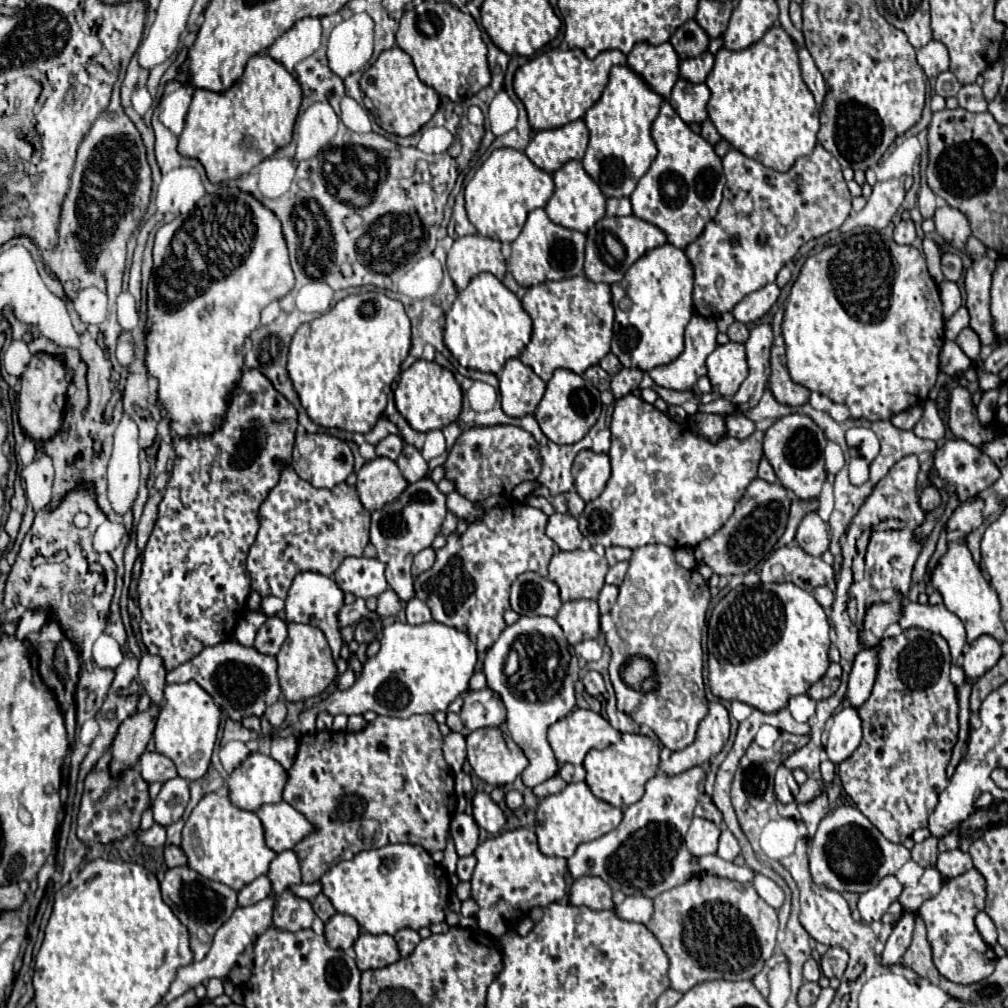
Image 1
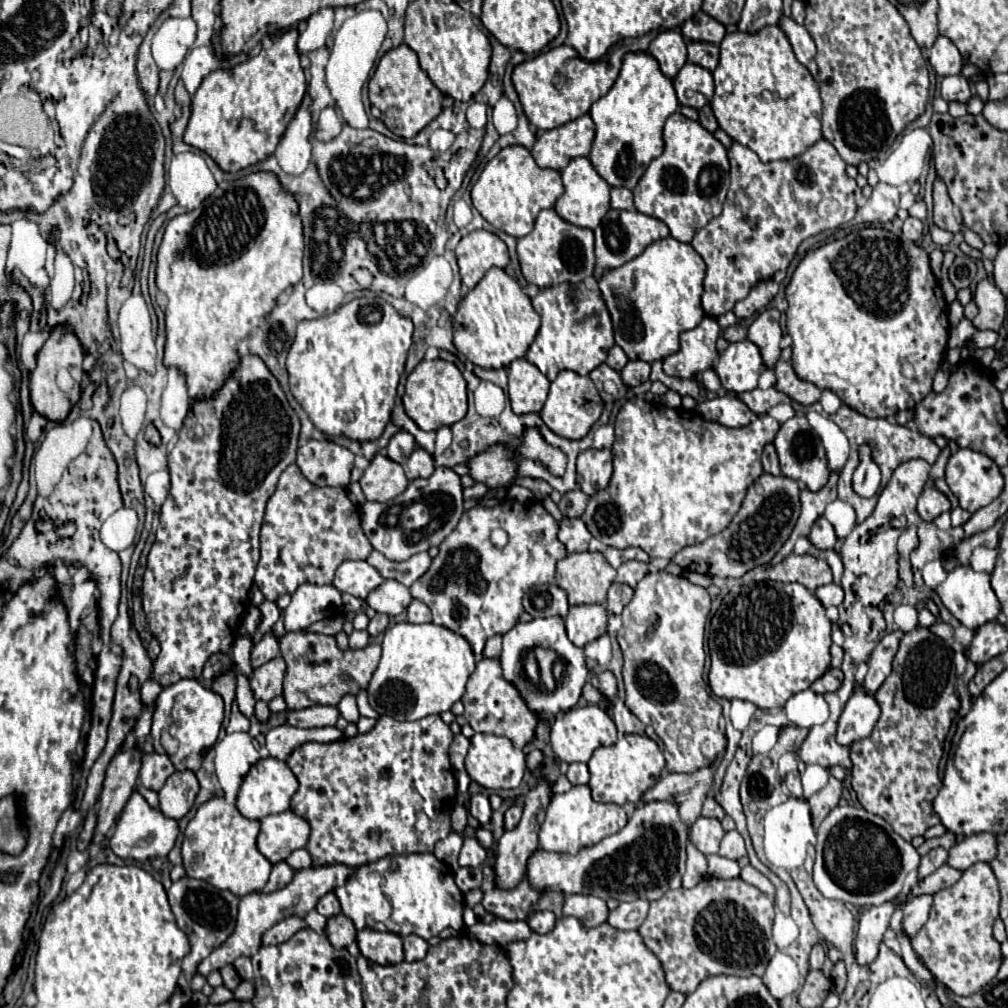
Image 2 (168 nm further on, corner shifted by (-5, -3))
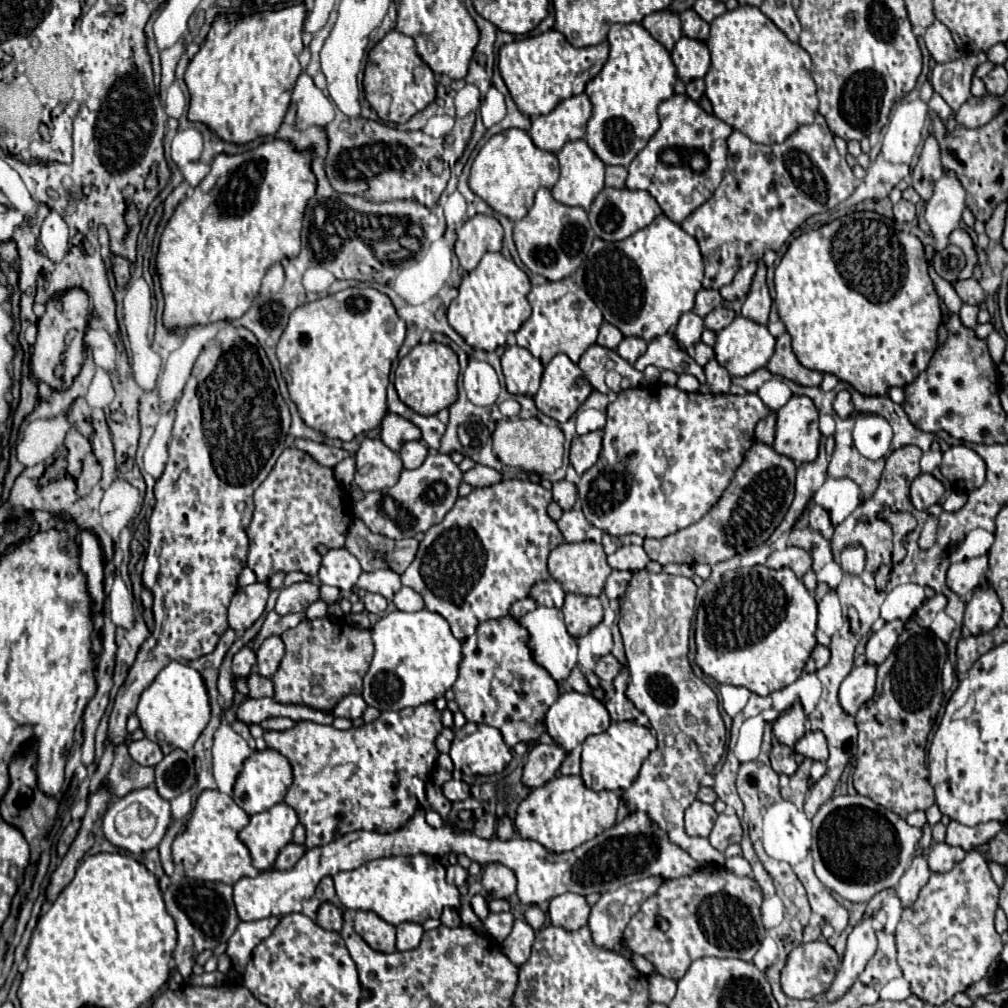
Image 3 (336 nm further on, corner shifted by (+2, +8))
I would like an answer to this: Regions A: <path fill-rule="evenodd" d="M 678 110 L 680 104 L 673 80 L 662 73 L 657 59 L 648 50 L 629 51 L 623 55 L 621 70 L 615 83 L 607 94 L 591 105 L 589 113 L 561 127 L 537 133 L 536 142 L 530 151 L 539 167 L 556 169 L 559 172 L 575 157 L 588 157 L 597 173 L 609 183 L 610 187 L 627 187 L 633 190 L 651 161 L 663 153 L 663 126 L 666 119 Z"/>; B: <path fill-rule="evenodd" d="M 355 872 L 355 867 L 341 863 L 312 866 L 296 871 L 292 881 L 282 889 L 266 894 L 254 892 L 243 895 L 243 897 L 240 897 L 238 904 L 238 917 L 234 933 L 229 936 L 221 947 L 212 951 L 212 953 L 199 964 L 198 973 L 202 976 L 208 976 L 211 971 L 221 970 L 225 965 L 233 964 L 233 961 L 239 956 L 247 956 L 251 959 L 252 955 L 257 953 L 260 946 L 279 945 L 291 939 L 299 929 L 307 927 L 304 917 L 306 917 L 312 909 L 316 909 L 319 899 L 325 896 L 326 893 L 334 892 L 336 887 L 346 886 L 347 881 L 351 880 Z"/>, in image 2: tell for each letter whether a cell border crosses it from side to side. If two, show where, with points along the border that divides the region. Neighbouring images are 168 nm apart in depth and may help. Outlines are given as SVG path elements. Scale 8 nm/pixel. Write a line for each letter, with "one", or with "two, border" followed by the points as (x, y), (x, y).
A: two, border (590, 113), (595, 125), (595, 131), (588, 156)
B: two, border (303, 918), (291, 915), (279, 920), (261, 935), (261, 945)

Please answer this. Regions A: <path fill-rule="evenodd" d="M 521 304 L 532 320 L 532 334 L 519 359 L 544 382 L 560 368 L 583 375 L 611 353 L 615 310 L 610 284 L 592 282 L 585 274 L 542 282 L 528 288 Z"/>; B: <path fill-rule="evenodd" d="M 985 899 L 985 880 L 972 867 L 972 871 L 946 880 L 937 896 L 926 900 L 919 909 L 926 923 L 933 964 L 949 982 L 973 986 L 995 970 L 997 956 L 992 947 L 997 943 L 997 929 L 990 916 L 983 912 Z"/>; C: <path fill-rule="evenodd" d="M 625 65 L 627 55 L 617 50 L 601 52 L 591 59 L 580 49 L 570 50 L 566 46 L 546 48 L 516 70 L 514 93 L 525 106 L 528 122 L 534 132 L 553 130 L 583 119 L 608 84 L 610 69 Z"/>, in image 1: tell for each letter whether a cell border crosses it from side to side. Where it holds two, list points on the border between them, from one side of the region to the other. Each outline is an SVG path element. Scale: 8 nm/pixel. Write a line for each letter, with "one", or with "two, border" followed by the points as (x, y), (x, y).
A: one
B: two, border (982, 911), (974, 917), (974, 925), (979, 935), (991, 947)
C: one

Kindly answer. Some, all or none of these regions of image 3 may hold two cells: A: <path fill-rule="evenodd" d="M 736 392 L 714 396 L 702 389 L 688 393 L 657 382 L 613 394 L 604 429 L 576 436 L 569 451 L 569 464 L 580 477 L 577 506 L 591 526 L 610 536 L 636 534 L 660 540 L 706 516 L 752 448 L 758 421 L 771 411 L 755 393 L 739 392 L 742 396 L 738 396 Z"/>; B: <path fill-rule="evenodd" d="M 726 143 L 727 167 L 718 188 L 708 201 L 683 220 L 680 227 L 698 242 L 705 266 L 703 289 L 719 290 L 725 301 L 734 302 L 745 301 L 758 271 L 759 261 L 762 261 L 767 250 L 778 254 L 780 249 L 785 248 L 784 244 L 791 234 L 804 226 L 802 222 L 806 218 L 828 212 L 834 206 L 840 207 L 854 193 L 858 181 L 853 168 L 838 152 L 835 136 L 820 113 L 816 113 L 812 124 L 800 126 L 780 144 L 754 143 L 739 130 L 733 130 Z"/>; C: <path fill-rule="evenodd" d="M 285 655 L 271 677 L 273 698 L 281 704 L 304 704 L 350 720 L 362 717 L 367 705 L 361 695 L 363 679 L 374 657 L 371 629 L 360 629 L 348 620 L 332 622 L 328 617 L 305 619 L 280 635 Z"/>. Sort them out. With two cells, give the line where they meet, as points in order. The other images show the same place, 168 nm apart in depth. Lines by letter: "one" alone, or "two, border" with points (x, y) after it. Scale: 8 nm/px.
A: two, border (603, 429), (601, 449), (596, 461), (579, 476)
B: two, border (758, 261), (749, 261), (743, 265), (733, 275), (733, 279), (720, 290)
C: two, border (360, 695), (356, 693), (344, 695), (333, 706), (331, 711)

